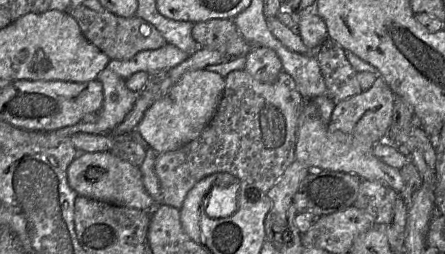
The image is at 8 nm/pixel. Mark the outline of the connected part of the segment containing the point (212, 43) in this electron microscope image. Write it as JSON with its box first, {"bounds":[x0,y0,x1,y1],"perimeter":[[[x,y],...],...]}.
{"bounds":[192,19,242,53],"perimeter":[[[212,19],[193,23],[192,37],[201,47],[226,53],[226,46],[242,36],[233,19]]]}

